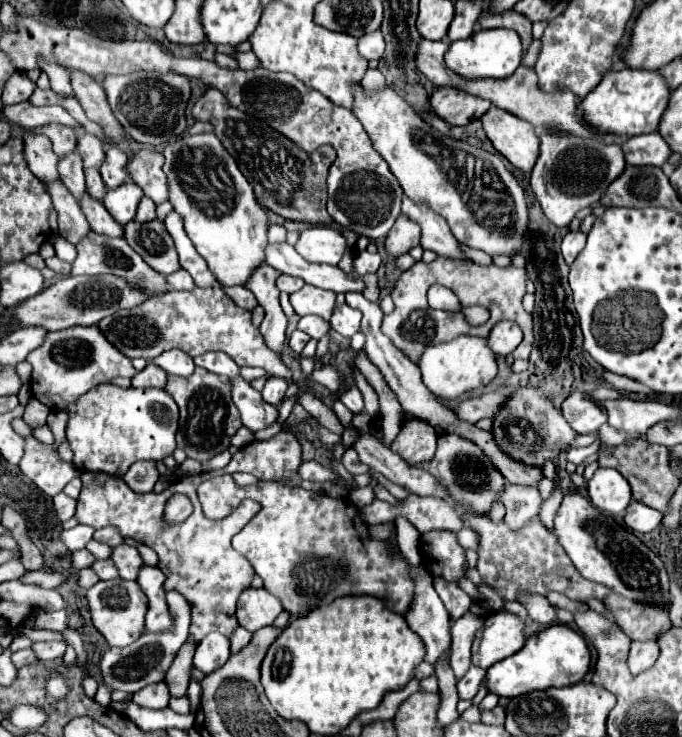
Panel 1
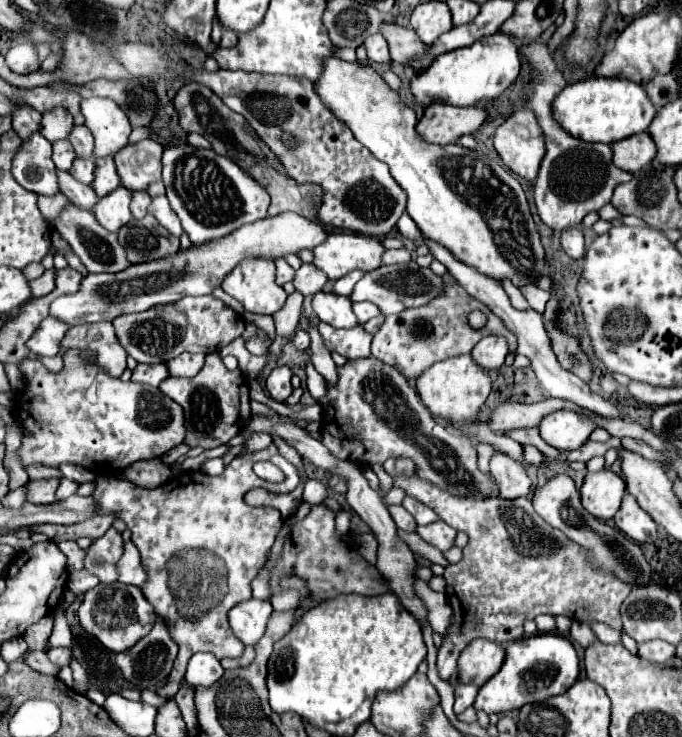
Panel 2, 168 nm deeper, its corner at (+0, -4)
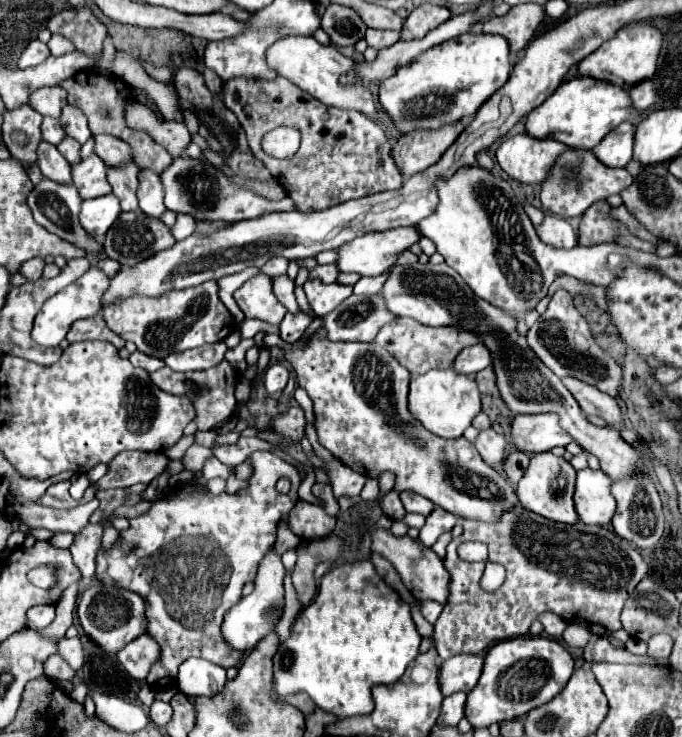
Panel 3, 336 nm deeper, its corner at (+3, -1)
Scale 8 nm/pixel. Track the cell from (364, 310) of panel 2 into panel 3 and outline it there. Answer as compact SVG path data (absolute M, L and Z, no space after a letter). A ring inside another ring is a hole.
M387 272L381 276L375 276L375 278L365 276L353 286L353 292L355 294L377 294L383 288L383 282L387 282Z

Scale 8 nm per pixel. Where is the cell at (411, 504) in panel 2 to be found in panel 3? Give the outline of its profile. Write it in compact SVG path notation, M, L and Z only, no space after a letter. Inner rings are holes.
M401 492L401 502L405 506L407 512L417 512L417 514L431 514L431 510L435 508L435 504L427 498L423 498L421 494L415 494L415 492Z

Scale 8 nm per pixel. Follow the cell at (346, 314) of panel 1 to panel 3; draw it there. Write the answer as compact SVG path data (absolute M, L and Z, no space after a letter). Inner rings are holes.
M309 278L303 284L303 290L317 316L329 314L333 308L339 306L339 302L343 302L345 298L349 298L353 294L353 286L345 286L339 282L323 284L323 282L319 282L319 278Z

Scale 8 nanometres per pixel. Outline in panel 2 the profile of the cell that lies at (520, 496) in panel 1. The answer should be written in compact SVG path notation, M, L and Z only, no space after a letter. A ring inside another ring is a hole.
M504 453L492 457L490 473L502 497L528 497L532 493L532 479L528 473Z

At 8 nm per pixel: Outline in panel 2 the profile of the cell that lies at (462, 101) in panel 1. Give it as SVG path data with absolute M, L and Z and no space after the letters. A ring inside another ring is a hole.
M432 103L426 107L424 117L416 125L416 129L426 141L446 145L456 143L460 135L476 133L484 121L486 121L486 109Z

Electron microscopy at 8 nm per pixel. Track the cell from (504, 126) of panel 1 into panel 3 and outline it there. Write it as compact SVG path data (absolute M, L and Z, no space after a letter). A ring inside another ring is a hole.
M527 134L509 136L497 150L497 162L505 174L523 184L541 184L551 172L551 162L567 150L555 140L535 140Z

